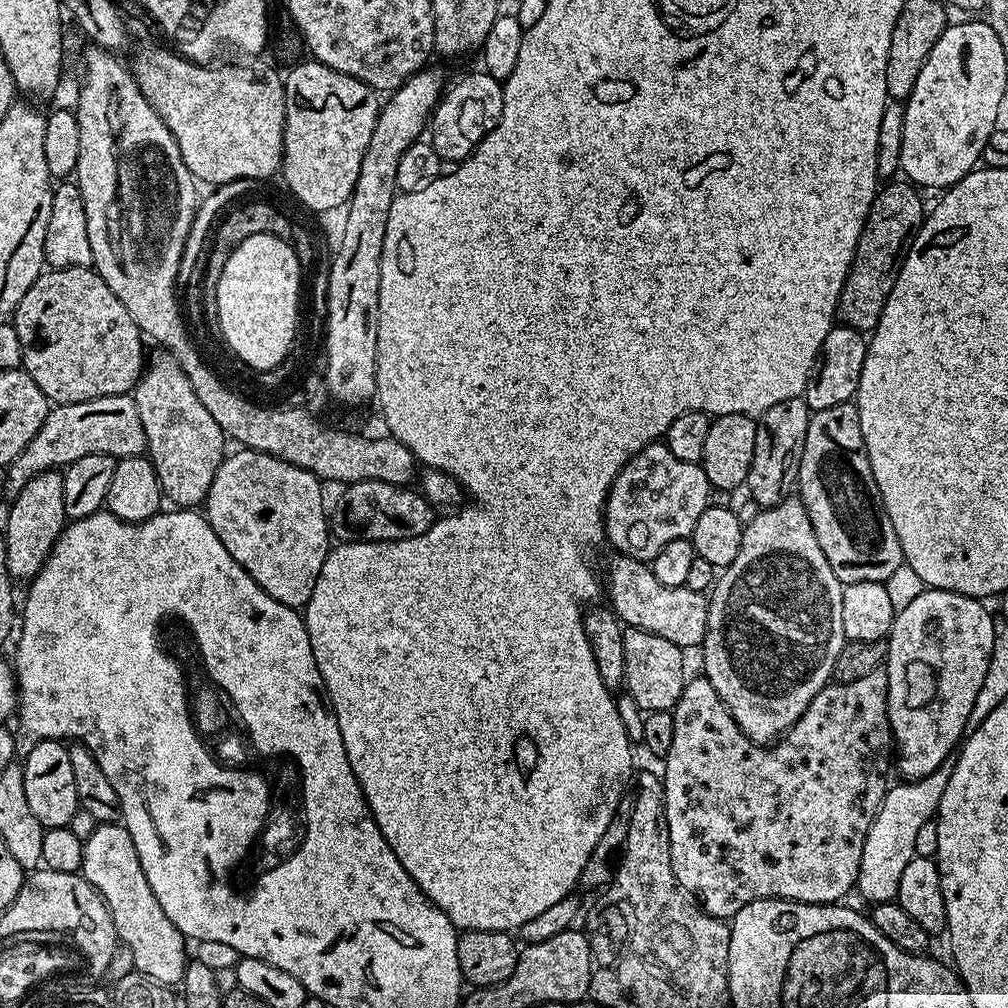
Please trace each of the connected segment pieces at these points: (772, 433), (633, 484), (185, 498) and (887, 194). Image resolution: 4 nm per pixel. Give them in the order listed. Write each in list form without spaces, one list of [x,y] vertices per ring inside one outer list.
[[[803,396],[786,398],[786,402],[778,402],[770,406],[770,410],[760,413],[756,420],[756,433],[754,434],[754,458],[748,471],[746,481],[747,495],[759,504],[760,508],[772,508],[778,502],[789,499],[793,495],[800,478],[800,463],[802,462],[802,450],[806,446],[806,430],[809,418],[808,407]]]
[[[663,442],[647,444],[638,454],[634,454],[622,466],[618,478],[614,478],[612,488],[608,492],[608,501],[604,503],[604,531],[607,543],[616,547],[617,553],[635,560],[651,562],[666,546],[666,542],[674,542],[691,537],[694,525],[708,507],[708,489],[710,485],[703,467],[700,464],[682,462],[682,458],[674,458],[668,445]]]
[[[156,350],[153,356],[151,353],[144,374],[134,389],[134,399],[138,406],[138,418],[142,418],[142,430],[146,434],[146,455],[158,474],[161,493],[176,503],[173,505],[184,510],[192,510],[203,505],[208,499],[210,482],[214,482],[214,474],[226,455],[226,437],[218,422],[210,418],[210,410],[206,410],[206,406],[202,406],[198,399],[198,394],[194,394],[190,378],[186,378],[182,366],[171,353],[165,350]]]
[[[911,182],[896,183],[885,183],[877,191],[866,222],[862,226],[856,253],[846,274],[846,282],[842,286],[842,294],[836,303],[836,320],[843,327],[853,328],[865,334],[871,334],[878,326],[878,318],[882,318],[886,298],[904,264],[904,253],[910,250],[926,215],[926,204],[924,208],[924,200],[919,196],[921,193],[917,185]]]

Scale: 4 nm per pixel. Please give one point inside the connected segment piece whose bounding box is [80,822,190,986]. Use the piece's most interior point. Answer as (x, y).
(109, 862)

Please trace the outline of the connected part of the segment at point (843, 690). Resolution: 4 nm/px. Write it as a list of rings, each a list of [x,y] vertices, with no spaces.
[[[881,666],[870,670],[866,678],[858,678],[858,682],[837,684],[829,682],[806,706],[802,718],[794,722],[794,726],[784,733],[783,737],[771,746],[755,744],[734,722],[730,710],[718,698],[718,690],[708,681],[707,676],[697,674],[689,679],[682,690],[682,698],[671,710],[674,718],[674,738],[670,741],[670,750],[662,757],[664,772],[664,805],[666,806],[666,826],[670,838],[670,862],[674,870],[674,878],[680,887],[693,897],[704,911],[714,918],[728,922],[742,910],[742,906],[750,906],[750,902],[759,900],[799,900],[801,904],[835,904],[843,901],[848,891],[857,887],[859,863],[862,860],[863,843],[866,842],[867,831],[879,812],[880,803],[890,787],[890,780],[884,775],[888,772],[888,755],[893,755],[893,738],[890,718],[888,717],[888,670]]]

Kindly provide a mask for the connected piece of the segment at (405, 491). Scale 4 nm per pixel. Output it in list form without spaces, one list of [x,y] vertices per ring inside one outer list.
[[[360,480],[345,487],[345,492],[330,516],[330,528],[340,542],[353,540],[405,540],[418,534],[431,532],[432,525],[437,523],[435,507],[423,496],[423,493],[410,486],[396,485],[377,480]]]

